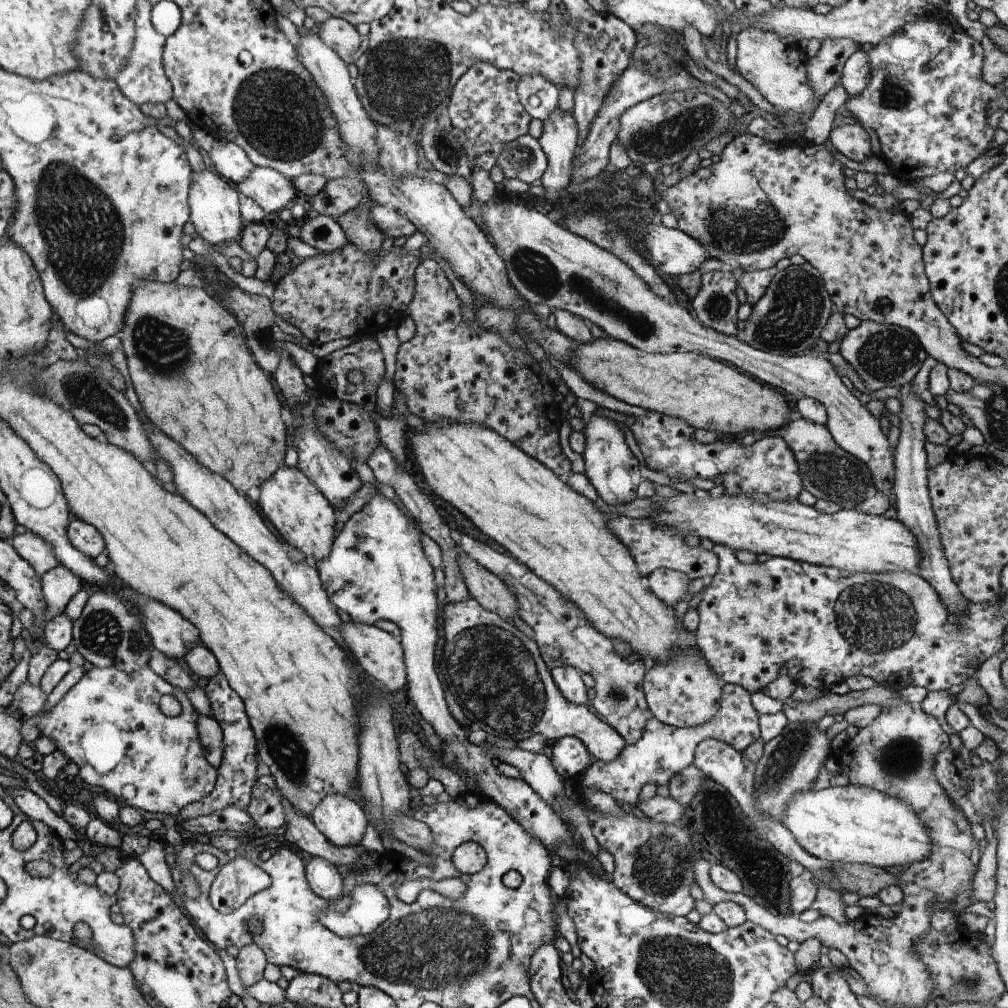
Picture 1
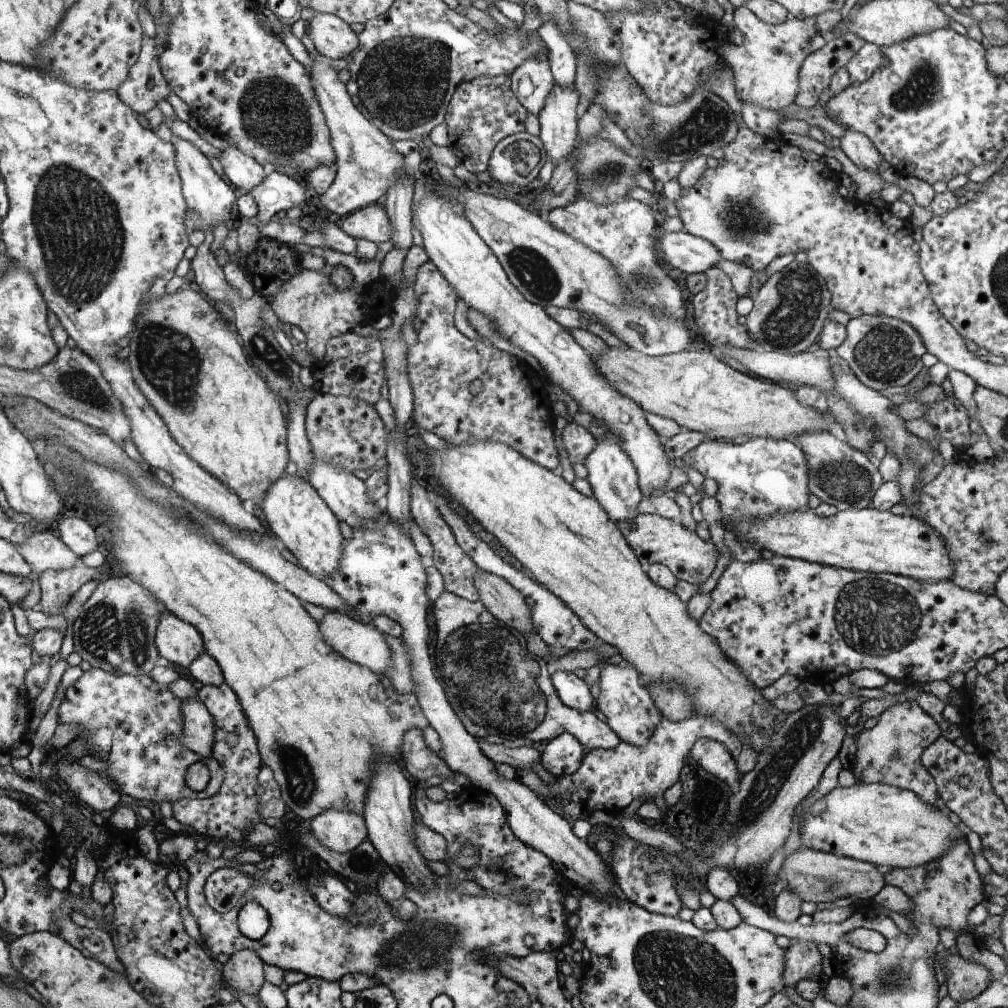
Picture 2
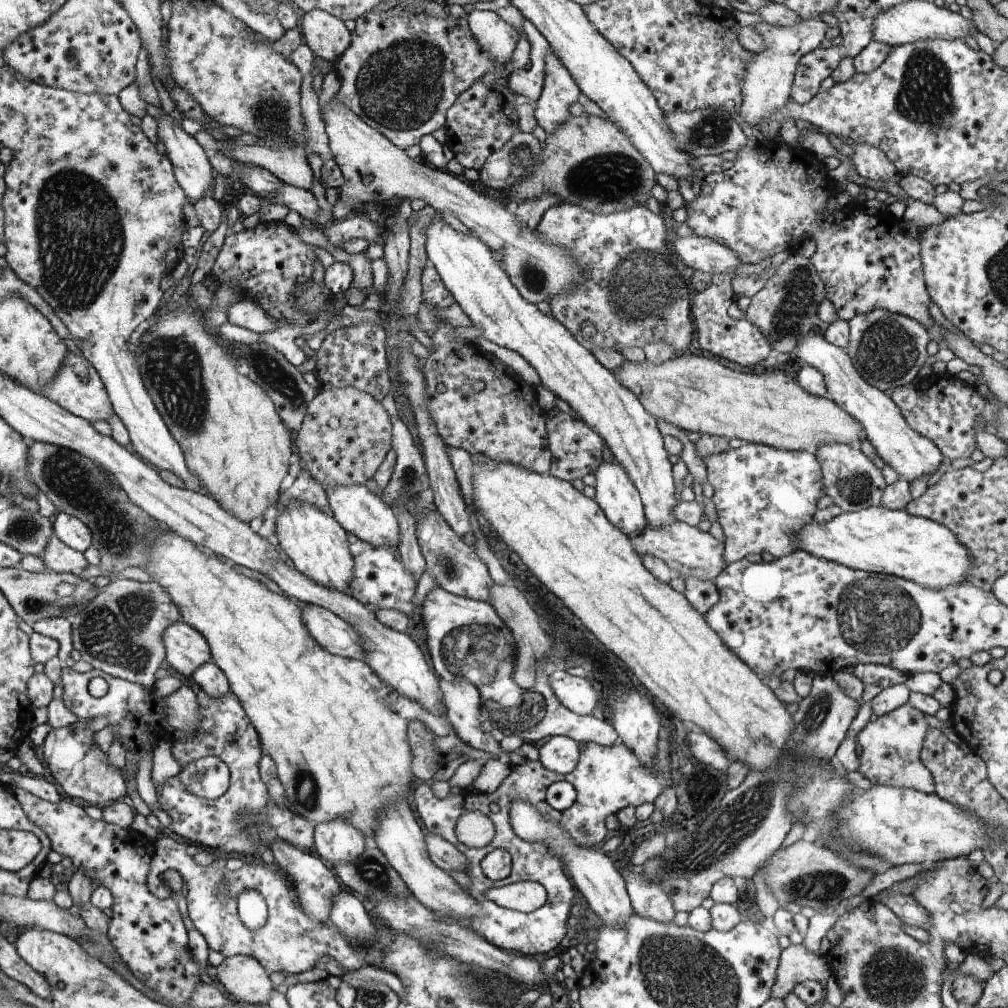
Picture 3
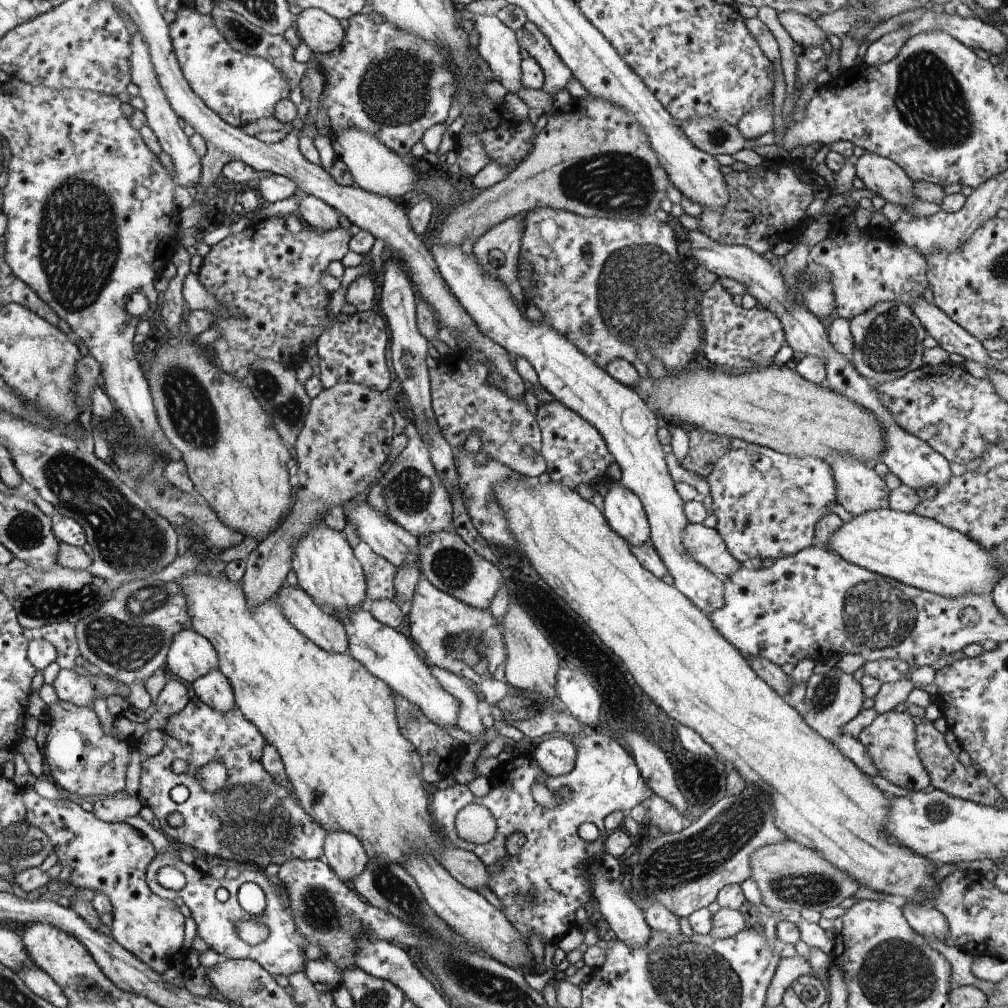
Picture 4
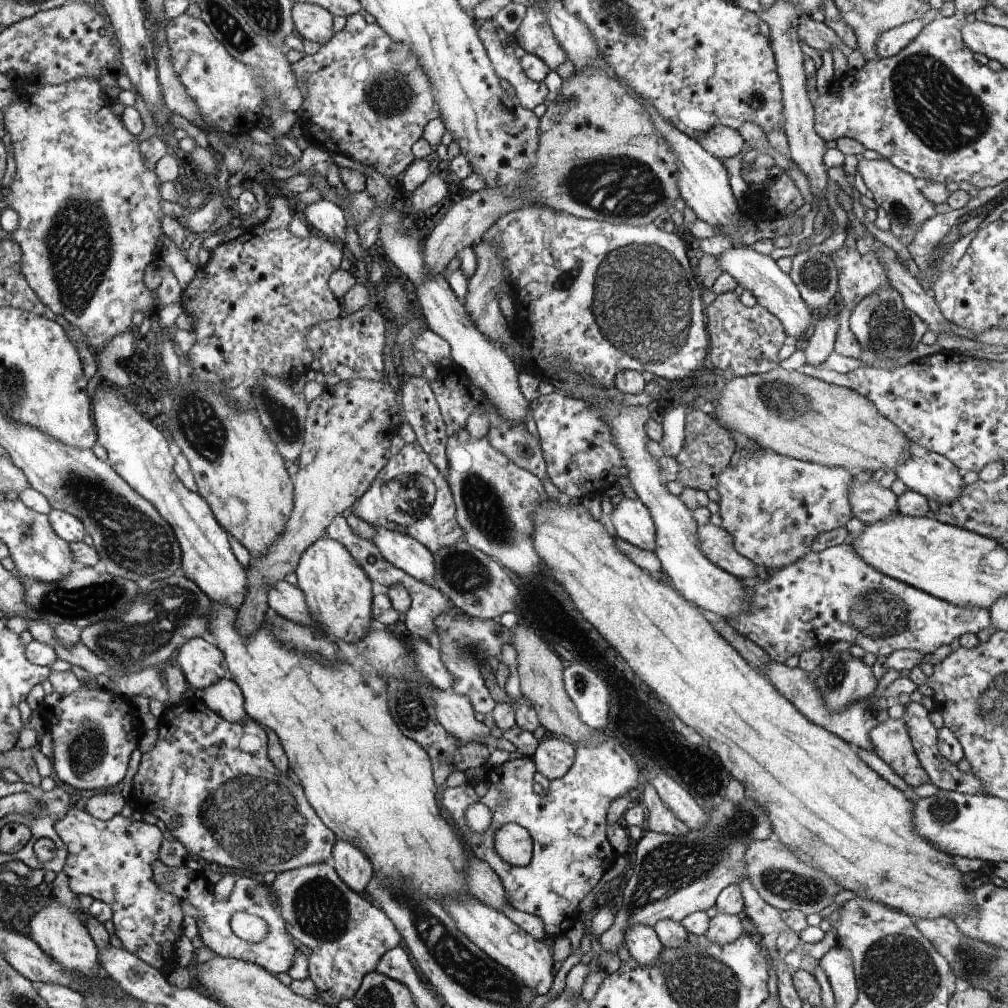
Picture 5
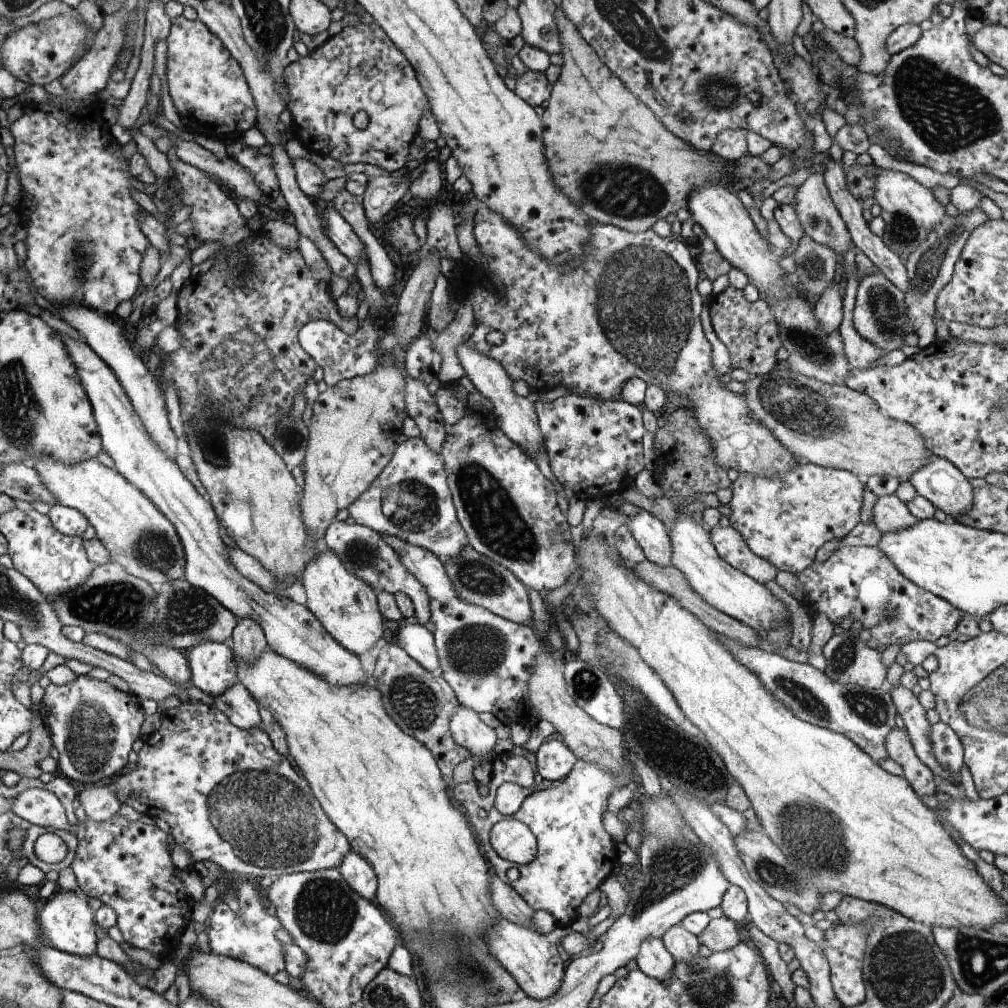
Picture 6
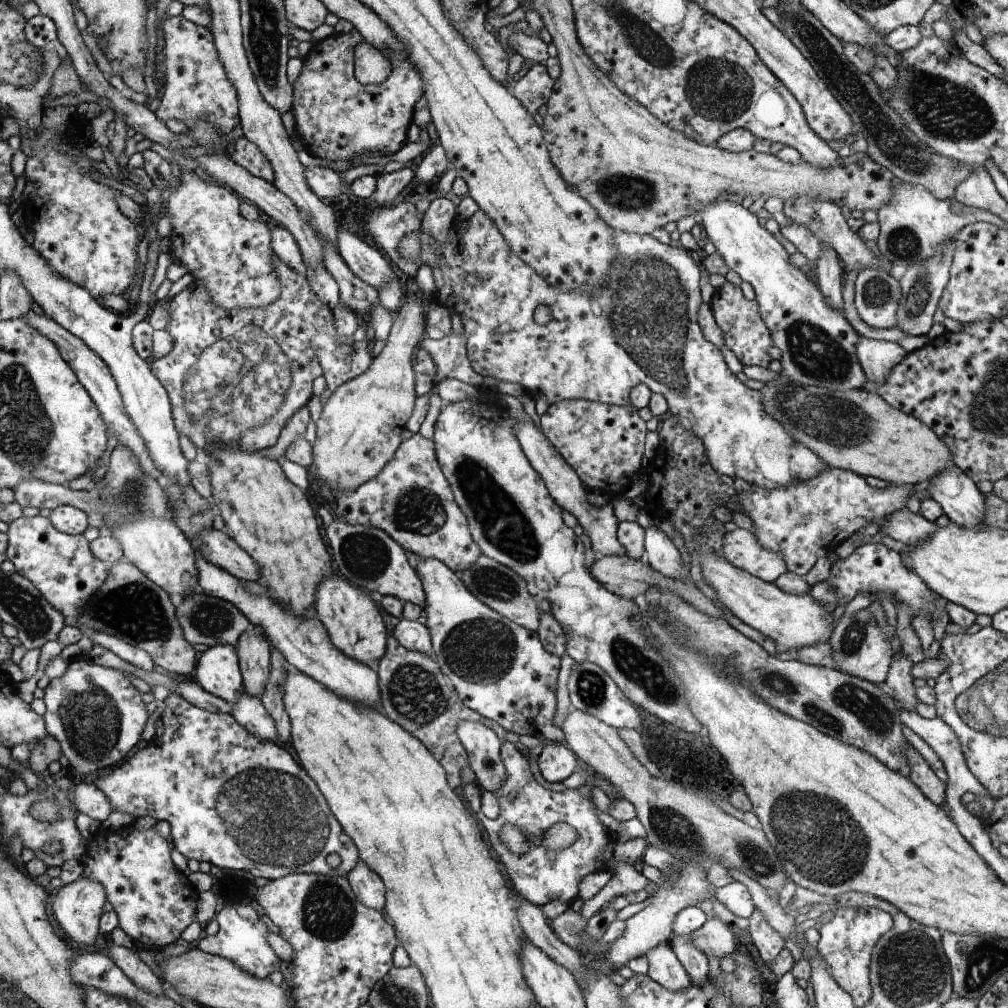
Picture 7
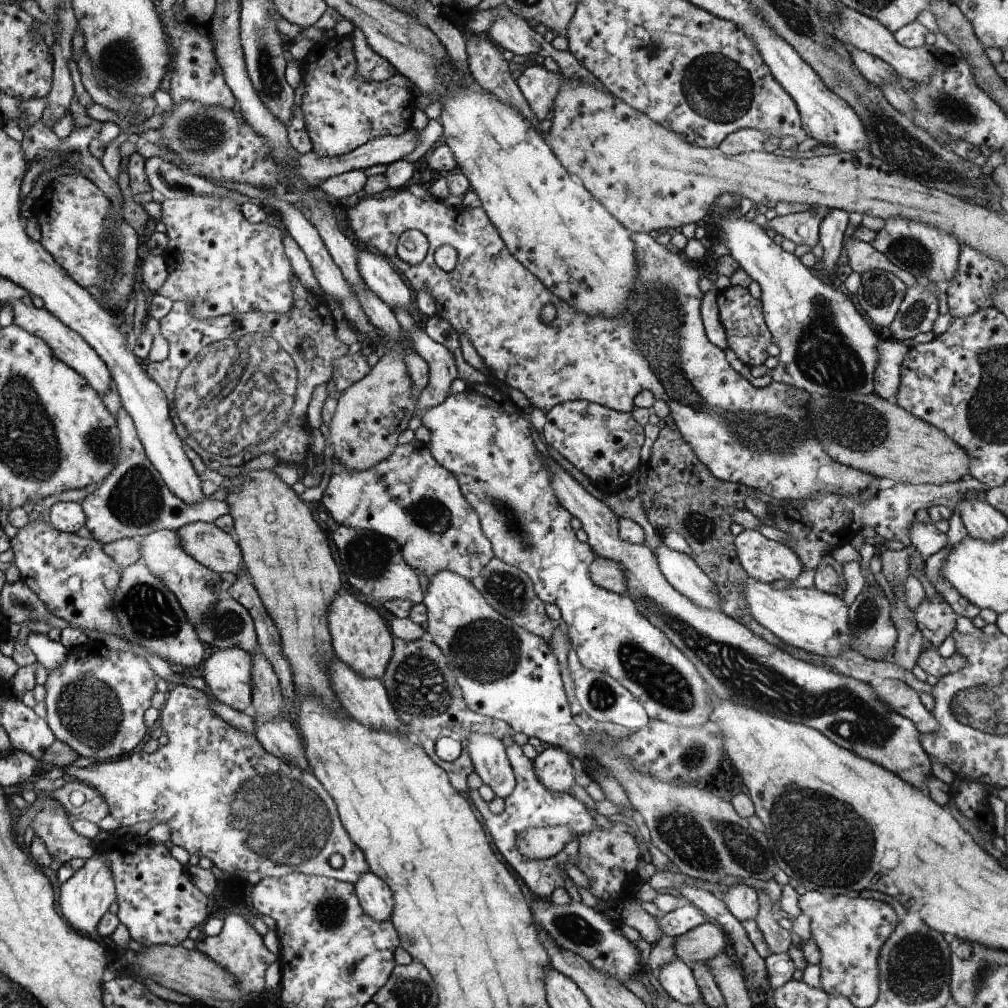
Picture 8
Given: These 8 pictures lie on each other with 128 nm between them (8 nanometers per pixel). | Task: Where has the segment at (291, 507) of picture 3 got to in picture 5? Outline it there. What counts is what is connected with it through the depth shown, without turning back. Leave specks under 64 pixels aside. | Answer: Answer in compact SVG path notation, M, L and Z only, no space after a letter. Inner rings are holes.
M320 537L299 559L296 568L297 587L306 597L308 610L314 622L338 642L358 644L370 630L372 624L372 586L364 570L356 563L352 554L340 542Z

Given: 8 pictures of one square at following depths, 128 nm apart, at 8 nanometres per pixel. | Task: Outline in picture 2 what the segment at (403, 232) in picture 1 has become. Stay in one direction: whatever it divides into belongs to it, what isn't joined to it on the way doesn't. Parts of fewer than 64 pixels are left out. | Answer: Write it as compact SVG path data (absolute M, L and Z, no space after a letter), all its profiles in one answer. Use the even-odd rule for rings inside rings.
M374 204L349 215L340 228L352 238L371 240L374 244L392 238L392 223L388 220L388 213L385 208Z

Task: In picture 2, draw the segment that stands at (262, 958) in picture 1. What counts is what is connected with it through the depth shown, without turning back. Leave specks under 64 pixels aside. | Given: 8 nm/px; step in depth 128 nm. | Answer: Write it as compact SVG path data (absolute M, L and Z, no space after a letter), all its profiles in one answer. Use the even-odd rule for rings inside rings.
M248 949L235 952L224 964L224 980L228 982L226 987L257 996L266 981L262 968L264 961L259 953Z

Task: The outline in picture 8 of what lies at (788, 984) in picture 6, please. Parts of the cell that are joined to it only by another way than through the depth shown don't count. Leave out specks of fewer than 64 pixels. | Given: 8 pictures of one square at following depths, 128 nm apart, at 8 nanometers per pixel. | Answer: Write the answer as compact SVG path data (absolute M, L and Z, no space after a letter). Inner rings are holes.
M752 887L759 896L759 911L755 921L768 944L769 952L786 953L791 946L790 931L782 928L773 918L773 902L771 898L758 887Z

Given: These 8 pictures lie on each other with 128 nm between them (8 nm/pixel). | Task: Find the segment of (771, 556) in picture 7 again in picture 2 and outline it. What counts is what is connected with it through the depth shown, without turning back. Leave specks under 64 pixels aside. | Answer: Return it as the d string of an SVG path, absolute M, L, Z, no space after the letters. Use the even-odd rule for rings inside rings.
M640 513L632 520L622 520L618 526L627 538L628 544L635 550L645 570L652 564L664 564L679 581L686 581L699 587L710 578L720 555L714 542L703 540L696 532L684 528L680 521L660 515Z

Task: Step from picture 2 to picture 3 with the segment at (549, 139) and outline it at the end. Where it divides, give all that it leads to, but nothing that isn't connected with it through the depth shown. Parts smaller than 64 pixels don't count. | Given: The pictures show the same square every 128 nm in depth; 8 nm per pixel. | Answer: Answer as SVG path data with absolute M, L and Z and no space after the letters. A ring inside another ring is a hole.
M551 48L544 56L544 68L544 86L535 104L535 117L545 132L552 134L570 118L568 110L583 92Z

